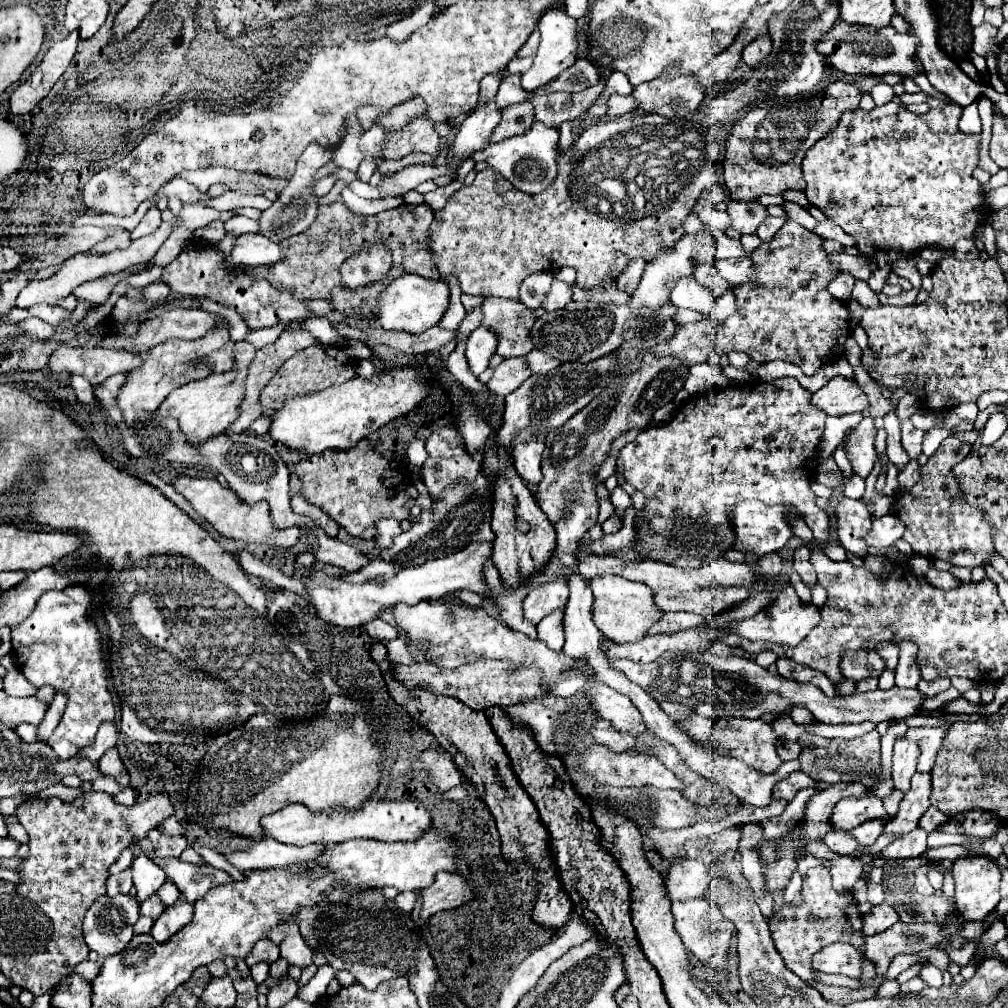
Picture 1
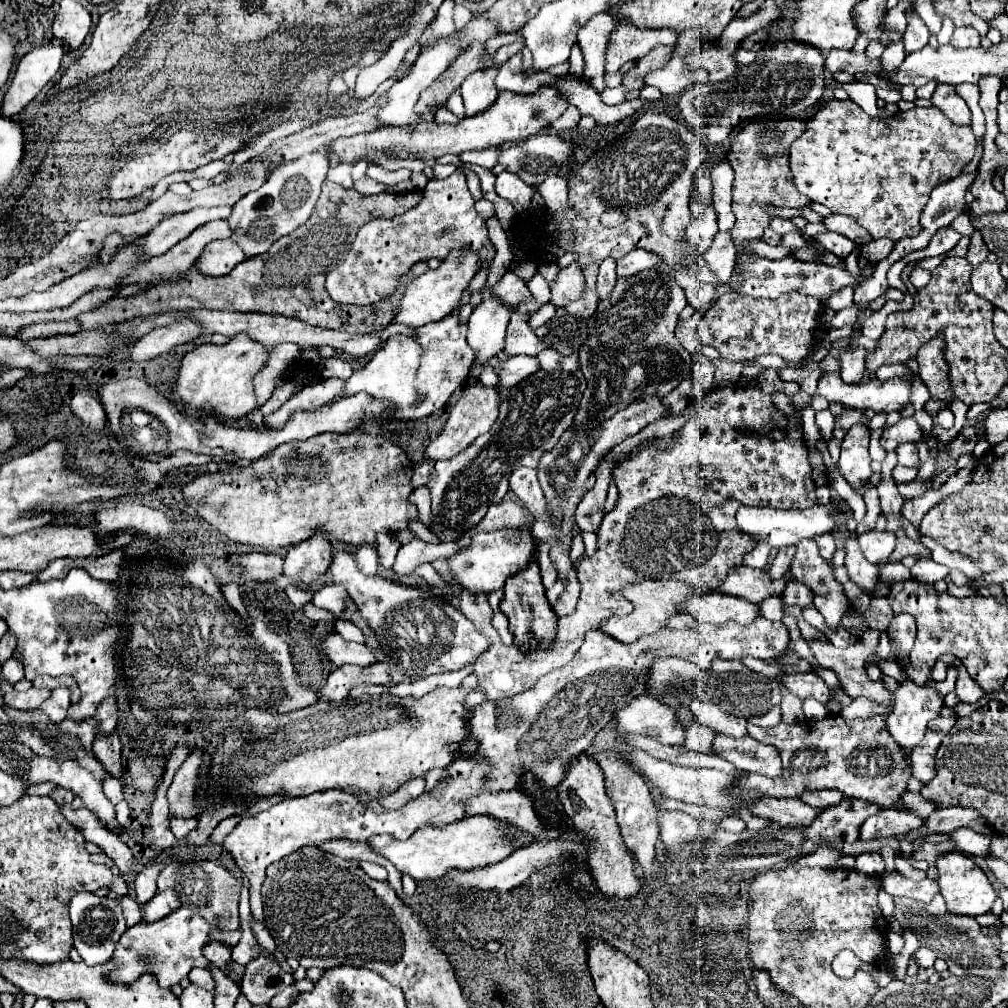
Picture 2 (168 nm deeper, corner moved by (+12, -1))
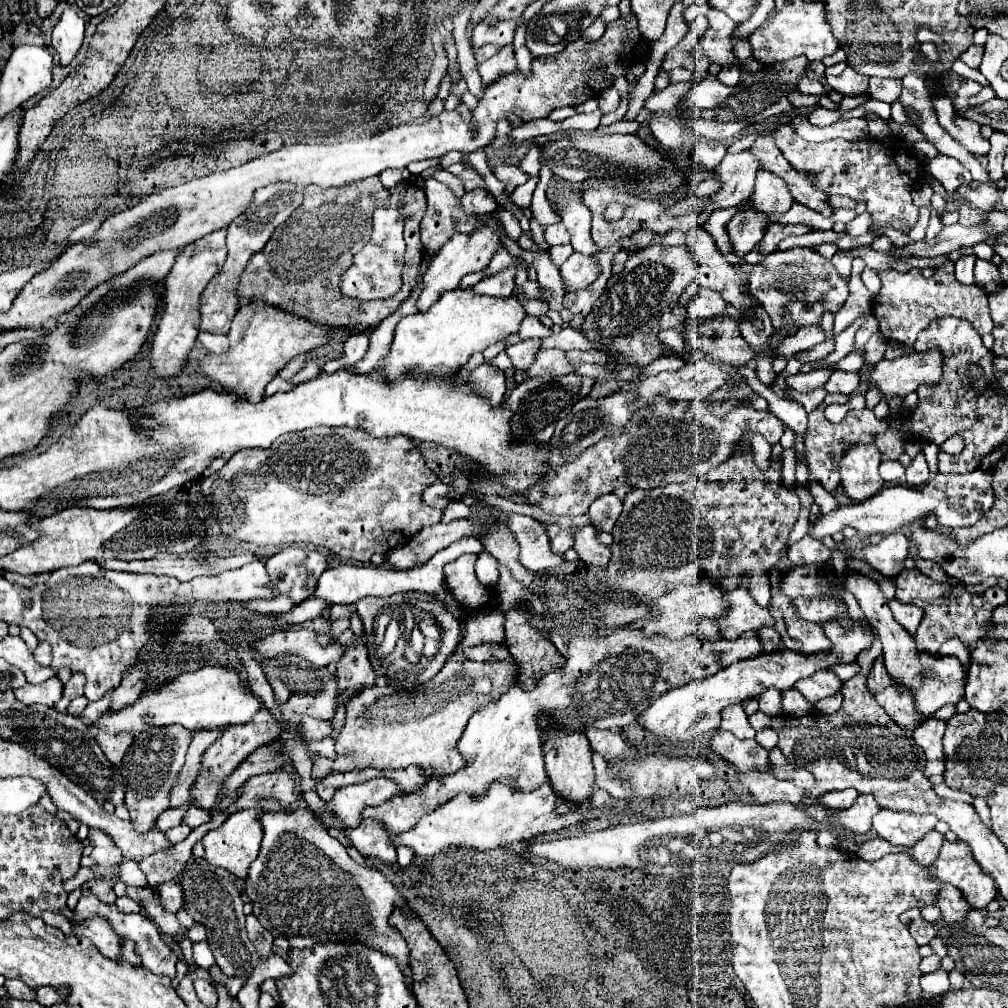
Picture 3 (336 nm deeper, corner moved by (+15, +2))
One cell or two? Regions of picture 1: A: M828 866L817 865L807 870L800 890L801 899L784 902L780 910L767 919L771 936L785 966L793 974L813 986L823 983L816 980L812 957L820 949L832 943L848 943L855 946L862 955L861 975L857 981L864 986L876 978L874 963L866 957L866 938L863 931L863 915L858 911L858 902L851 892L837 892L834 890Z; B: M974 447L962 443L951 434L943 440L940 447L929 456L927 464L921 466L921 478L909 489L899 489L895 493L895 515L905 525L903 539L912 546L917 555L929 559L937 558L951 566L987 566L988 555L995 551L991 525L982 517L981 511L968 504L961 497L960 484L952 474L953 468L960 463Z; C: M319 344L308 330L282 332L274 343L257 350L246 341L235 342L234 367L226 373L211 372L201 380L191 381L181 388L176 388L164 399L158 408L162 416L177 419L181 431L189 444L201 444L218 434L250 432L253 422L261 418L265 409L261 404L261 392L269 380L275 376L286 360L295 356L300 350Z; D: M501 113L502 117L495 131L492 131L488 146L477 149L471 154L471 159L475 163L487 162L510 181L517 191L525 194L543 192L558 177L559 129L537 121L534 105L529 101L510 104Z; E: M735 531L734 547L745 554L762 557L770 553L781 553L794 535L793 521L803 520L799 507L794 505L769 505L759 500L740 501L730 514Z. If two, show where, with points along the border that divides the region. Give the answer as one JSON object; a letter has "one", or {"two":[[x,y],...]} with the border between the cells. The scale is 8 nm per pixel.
{"A":"one","B":"one","C":{"two":[[257,350],[248,365],[244,380],[244,396],[239,405],[240,414],[225,432]]},"D":{"two":[[537,121],[523,133],[489,143]]},"E":"one"}

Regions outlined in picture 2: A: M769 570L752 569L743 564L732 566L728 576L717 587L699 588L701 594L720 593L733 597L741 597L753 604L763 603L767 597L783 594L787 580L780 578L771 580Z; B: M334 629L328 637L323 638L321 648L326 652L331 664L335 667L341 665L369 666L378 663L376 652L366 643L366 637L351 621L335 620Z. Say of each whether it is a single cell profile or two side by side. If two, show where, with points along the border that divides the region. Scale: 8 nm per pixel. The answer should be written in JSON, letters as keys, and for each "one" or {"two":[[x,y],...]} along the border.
{"A":"one","B":{"two":[[336,632],[347,640],[364,643]]}}

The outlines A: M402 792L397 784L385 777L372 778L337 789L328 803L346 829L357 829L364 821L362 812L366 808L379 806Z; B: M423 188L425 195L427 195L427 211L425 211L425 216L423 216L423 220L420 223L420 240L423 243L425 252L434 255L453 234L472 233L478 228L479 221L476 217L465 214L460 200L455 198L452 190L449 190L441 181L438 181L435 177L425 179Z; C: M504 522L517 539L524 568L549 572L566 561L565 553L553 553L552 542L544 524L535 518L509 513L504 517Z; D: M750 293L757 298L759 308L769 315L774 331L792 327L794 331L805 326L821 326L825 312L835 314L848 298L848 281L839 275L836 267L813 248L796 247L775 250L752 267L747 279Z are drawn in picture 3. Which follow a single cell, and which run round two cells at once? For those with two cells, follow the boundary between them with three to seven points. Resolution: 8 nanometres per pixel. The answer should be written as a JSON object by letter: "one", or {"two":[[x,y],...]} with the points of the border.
{"A":"one","B":"one","C":"one","D":"one"}

